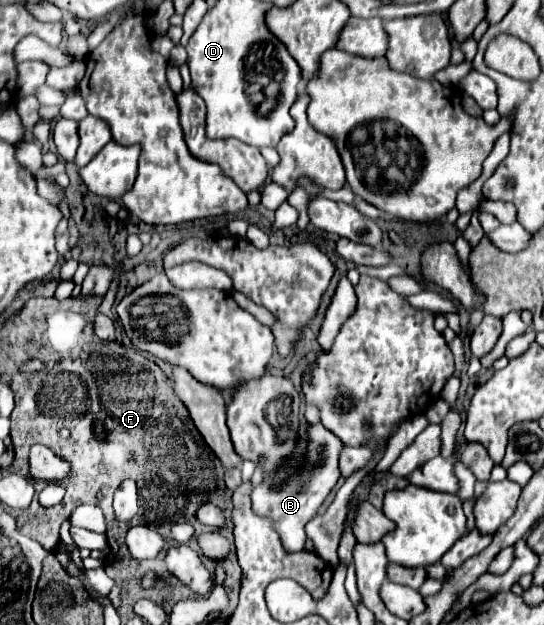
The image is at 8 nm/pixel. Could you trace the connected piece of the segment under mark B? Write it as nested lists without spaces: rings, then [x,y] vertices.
[[[310,425],[306,429],[310,441],[308,441],[308,461],[302,463],[300,469],[296,469],[282,485],[272,487],[270,481],[262,481],[252,491],[252,509],[260,517],[270,517],[274,521],[274,527],[278,529],[278,537],[282,541],[282,547],[288,553],[298,553],[304,549],[306,533],[304,525],[316,515],[322,501],[328,497],[328,493],[334,489],[334,485],[340,479],[338,469],[338,453],[342,449],[342,443],[338,437],[334,437],[324,425]]]

